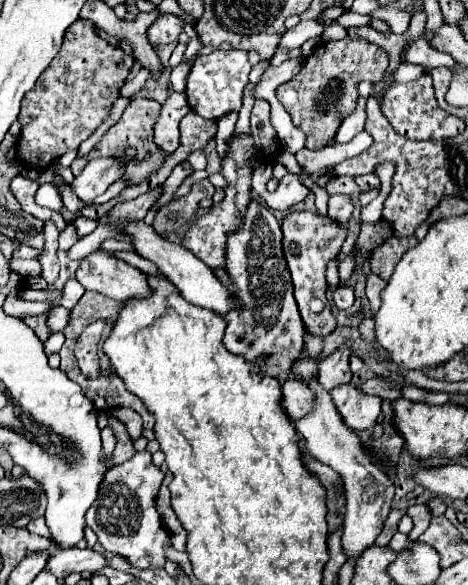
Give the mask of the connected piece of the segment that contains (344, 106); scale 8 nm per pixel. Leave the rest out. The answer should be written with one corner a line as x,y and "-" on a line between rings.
345,36
343,40
331,40
321,44
319,50
315,50
305,60
301,72
277,88
279,102
293,118
293,124
305,132
309,150
321,150
333,142
343,118
347,118
355,110
359,98
355,84
361,80
380,82
387,66
389,58
383,48
365,38
351,40
351,36

